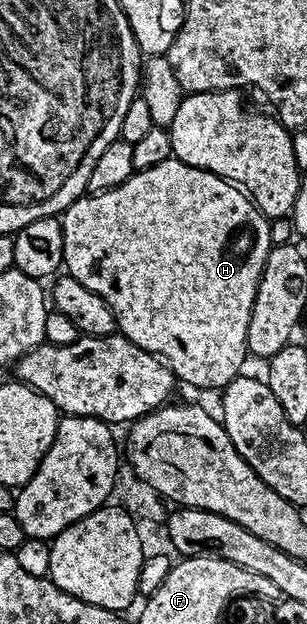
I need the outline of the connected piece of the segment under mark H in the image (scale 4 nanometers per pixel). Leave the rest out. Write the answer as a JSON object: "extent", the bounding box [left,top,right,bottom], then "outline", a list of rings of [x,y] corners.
{"extent":[61,158,273,390],"outline":[[[174,158],[161,162],[157,166],[149,166],[149,170],[134,172],[121,186],[108,192],[84,194],[61,213],[63,221],[63,268],[66,275],[77,278],[81,286],[93,290],[113,310],[118,331],[129,342],[141,346],[141,350],[149,350],[154,356],[164,360],[175,371],[176,381],[192,384],[195,388],[216,388],[222,390],[229,382],[244,371],[243,359],[248,359],[247,339],[249,338],[249,322],[253,314],[253,306],[259,295],[259,279],[263,277],[263,269],[273,247],[271,243],[271,220],[260,210],[250,195],[240,185],[224,180],[222,176],[206,172],[204,168],[194,168]]]}

